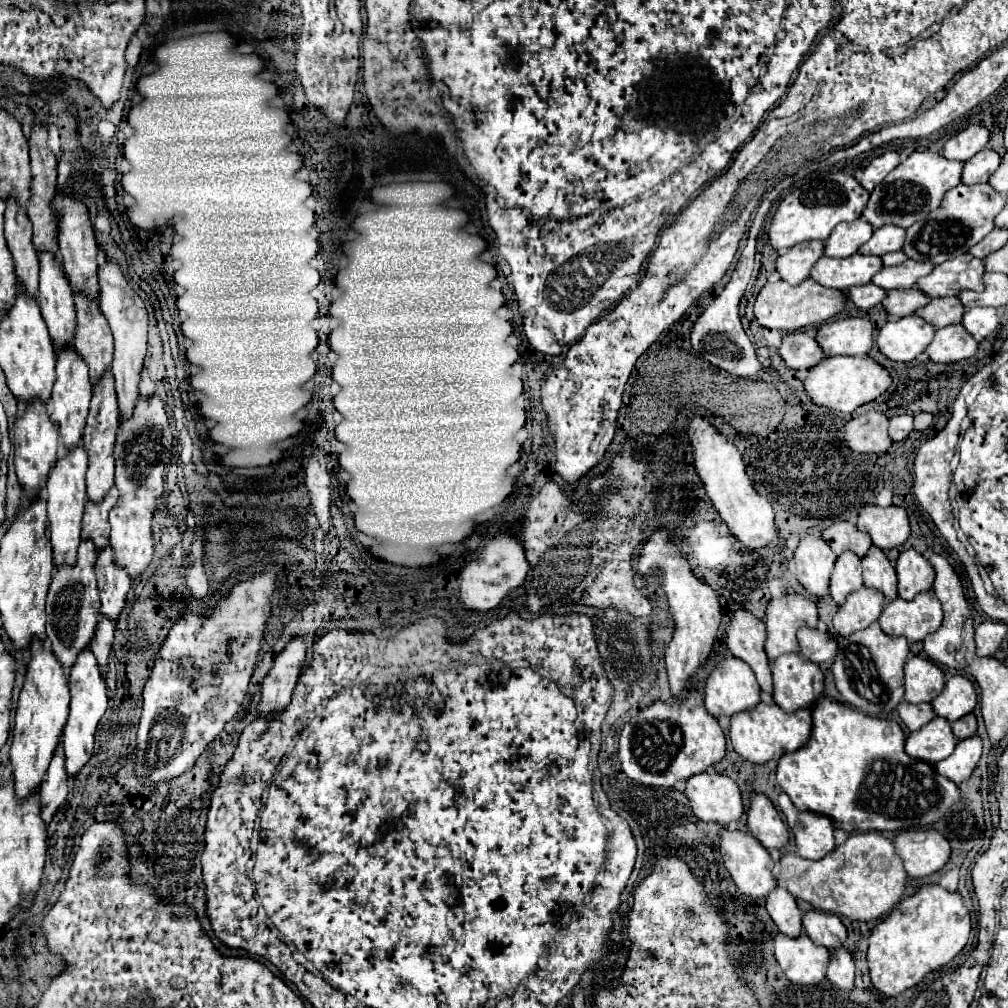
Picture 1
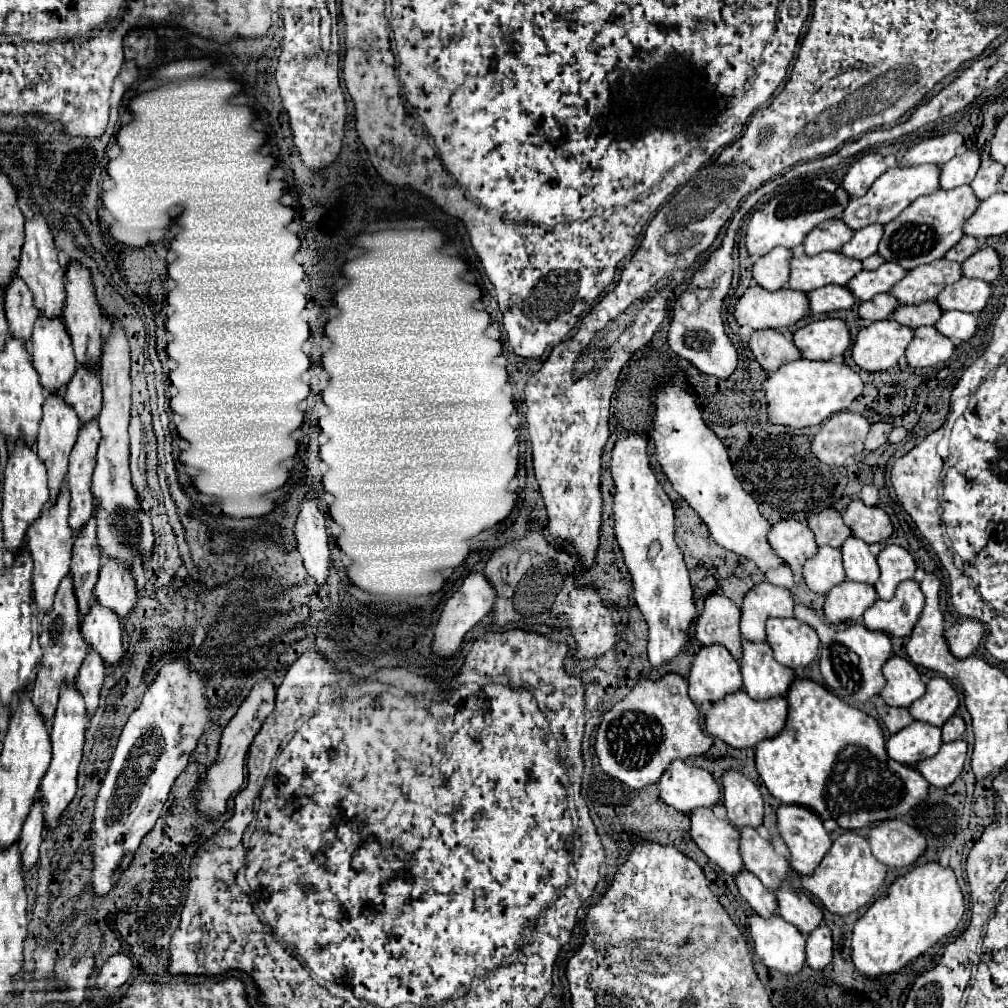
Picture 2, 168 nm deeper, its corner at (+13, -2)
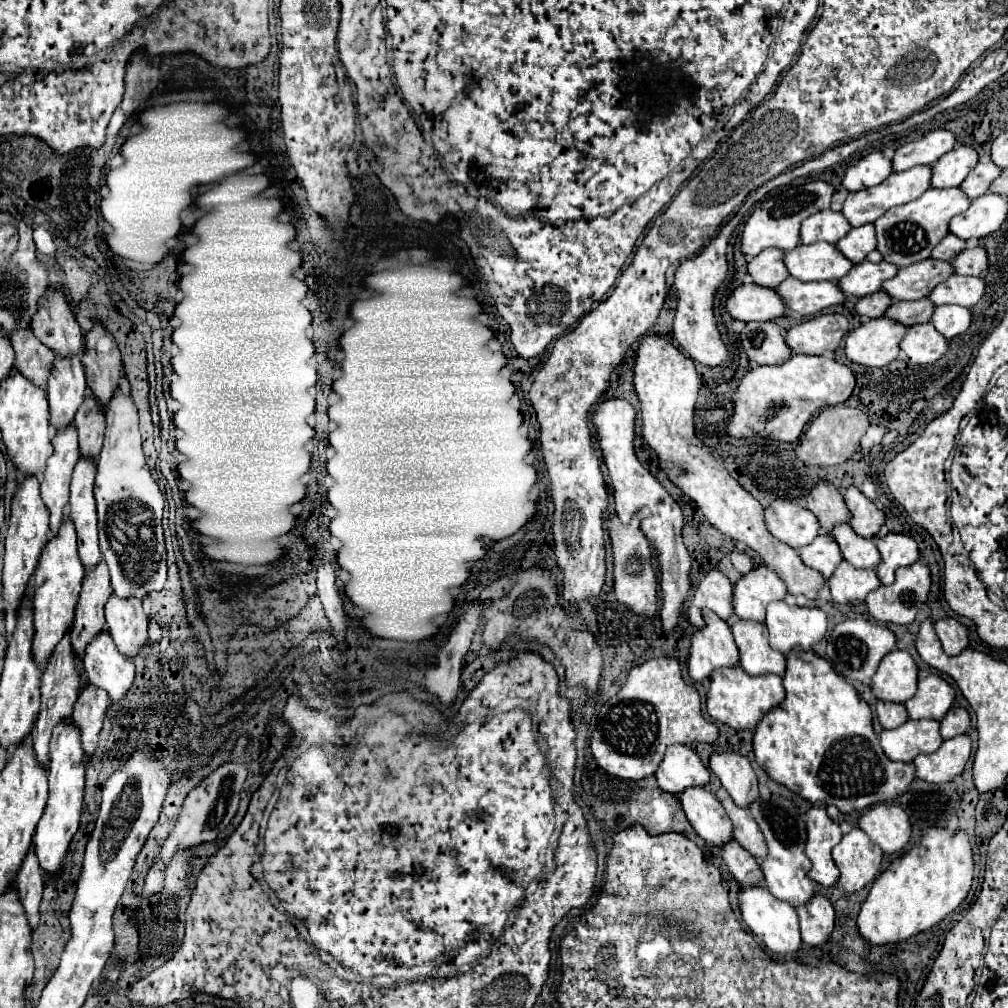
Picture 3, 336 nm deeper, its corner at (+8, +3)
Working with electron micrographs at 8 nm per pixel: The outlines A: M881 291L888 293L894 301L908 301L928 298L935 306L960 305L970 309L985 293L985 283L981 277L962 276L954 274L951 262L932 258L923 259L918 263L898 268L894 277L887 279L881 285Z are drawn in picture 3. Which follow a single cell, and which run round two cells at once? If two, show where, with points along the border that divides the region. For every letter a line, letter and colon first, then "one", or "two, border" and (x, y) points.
A: two, border (953, 274), (940, 282), (927, 295), (928, 297)

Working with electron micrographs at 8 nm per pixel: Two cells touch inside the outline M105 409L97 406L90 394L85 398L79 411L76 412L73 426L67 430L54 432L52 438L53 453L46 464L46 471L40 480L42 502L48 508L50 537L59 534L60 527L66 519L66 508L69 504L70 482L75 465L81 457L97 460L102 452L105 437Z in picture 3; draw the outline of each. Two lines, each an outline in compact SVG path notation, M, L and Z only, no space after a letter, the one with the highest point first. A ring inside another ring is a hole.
M90 394L76 412L73 426L77 431L80 456L97 460L105 437L105 409L97 406Z
M74 426L54 432L51 443L53 453L47 460L46 471L40 480L40 492L42 502L48 508L50 537L55 537L66 519L70 482L81 456Z

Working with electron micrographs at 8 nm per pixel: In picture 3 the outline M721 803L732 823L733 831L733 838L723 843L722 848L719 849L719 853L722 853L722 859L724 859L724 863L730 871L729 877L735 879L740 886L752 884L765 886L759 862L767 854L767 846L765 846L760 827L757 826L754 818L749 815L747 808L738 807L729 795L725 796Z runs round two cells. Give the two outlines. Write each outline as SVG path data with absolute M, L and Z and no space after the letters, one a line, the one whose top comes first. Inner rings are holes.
M729 795L721 800L724 810L732 823L733 839L736 839L740 846L761 860L767 854L767 846L757 826L756 821L749 815L747 808L738 807Z
M731 838L723 843L719 853L722 853L722 859L724 859L724 863L726 863L728 871L730 871L729 877L735 879L740 886L752 884L765 886L759 865L760 861L755 859L744 847L740 846L736 839Z

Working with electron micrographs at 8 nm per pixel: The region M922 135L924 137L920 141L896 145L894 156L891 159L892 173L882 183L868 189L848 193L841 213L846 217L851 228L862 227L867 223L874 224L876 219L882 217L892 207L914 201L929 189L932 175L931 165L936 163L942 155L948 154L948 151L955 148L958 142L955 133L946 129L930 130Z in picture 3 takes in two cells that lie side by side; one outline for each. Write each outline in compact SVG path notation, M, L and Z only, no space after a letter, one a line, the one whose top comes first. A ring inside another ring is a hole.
M946 129L930 130L922 135L924 137L920 141L896 145L891 159L892 172L907 171L916 166L931 166L958 145L955 133Z
M916 166L911 167L907 171L892 172L887 179L884 179L878 185L874 185L874 187L848 193L841 213L846 217L851 228L862 227L862 225L867 225L867 223L874 224L876 219L882 217L892 207L905 205L920 197L924 191L929 189L931 175L931 166Z

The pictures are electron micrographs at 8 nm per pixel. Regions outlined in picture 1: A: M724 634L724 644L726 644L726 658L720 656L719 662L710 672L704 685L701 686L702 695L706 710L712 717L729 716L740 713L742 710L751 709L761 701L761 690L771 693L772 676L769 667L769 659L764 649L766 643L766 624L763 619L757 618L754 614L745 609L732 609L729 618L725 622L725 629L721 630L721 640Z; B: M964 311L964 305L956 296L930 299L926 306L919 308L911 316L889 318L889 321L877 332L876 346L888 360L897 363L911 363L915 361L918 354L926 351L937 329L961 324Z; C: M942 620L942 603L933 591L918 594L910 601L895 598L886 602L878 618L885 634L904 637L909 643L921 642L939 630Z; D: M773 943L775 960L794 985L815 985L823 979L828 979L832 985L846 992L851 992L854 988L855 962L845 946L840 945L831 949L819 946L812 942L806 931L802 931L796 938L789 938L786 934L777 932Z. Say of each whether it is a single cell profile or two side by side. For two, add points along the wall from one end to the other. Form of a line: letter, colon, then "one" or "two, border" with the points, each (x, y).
A: two, border (727, 653), (739, 657), (751, 669), (761, 689)
B: two, border (914, 314), (926, 321), (937, 328)
C: one
D: two, border (830, 949), (827, 964), (825, 978)

